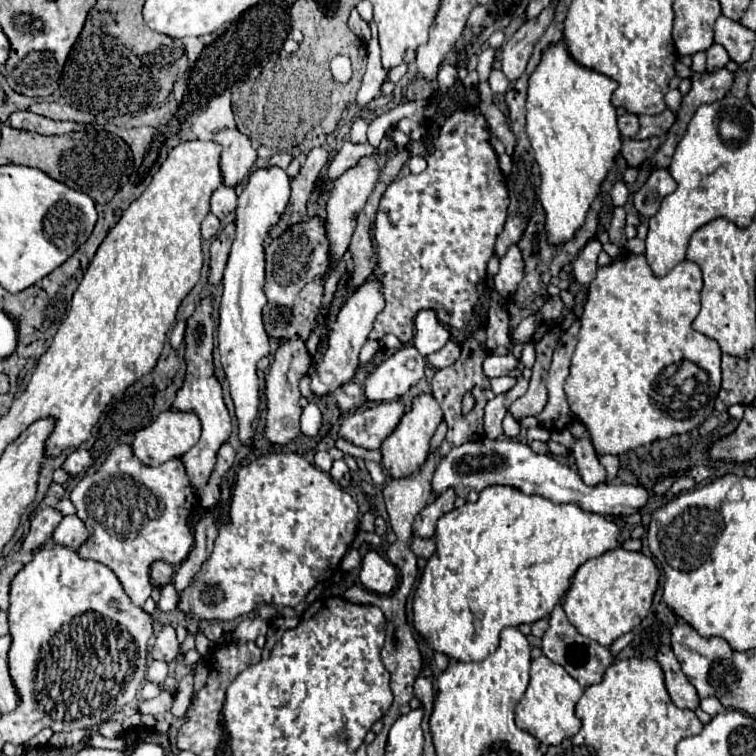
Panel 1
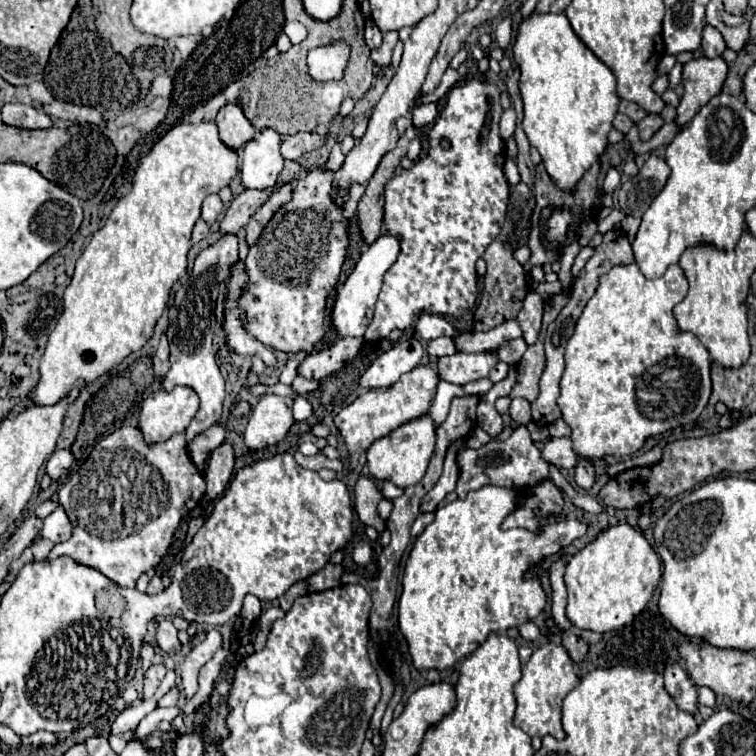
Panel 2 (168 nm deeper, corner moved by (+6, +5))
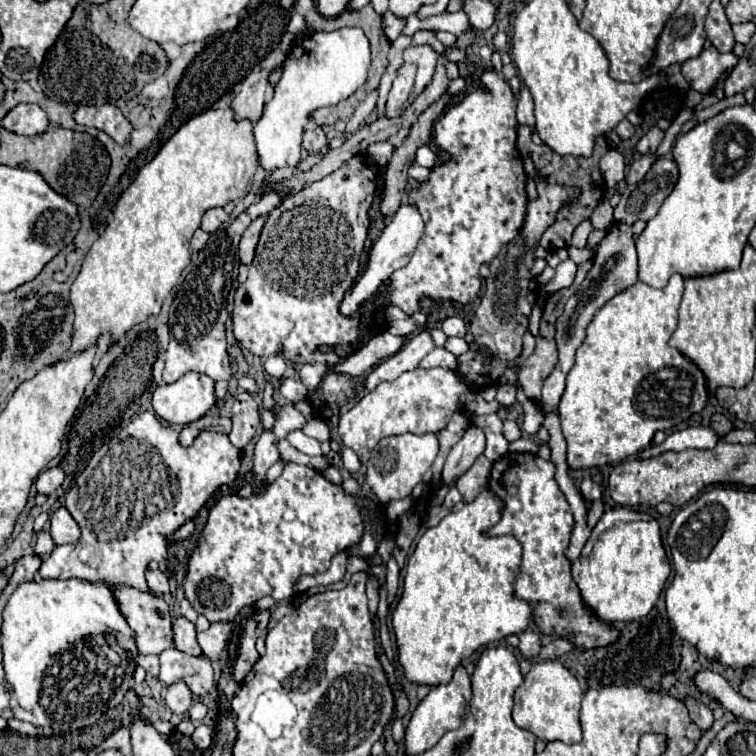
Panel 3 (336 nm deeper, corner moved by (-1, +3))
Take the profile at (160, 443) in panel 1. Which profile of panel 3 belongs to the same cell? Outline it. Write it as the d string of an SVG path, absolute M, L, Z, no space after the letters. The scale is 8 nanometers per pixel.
M188 373L176 383L162 385L152 395L154 413L170 425L188 425L214 407L212 379Z

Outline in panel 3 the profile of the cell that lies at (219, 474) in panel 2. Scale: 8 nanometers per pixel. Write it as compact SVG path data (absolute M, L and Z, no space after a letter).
M240 393L232 405L232 431L228 435L236 449L244 449L260 427L260 413L250 393Z

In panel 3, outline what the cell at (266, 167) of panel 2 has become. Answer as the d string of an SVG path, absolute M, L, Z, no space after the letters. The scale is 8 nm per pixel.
M344 27L332 33L314 33L294 43L284 63L284 73L274 85L272 99L264 105L260 121L254 125L258 161L266 173L296 167L300 161L302 127L314 109L336 105L364 85L370 67L370 47L364 31Z

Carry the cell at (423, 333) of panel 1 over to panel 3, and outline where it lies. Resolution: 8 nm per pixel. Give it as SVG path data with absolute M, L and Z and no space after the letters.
M448 317L444 323L442 323L442 331L446 333L446 337L464 337L466 335L466 323L458 317Z

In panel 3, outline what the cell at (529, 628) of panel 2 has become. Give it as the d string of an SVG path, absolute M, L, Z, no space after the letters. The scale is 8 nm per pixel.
M524 631L520 635L520 645L518 649L526 655L526 657L536 657L542 649L542 643L540 643L540 635L534 633L534 631Z

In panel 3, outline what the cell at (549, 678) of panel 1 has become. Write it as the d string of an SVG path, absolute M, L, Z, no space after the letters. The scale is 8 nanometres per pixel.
M538 661L526 673L524 683L516 689L514 695L514 723L526 731L532 731L542 741L564 741L568 745L580 743L582 731L578 721L582 701L582 689L578 679L570 669L566 669L560 661Z

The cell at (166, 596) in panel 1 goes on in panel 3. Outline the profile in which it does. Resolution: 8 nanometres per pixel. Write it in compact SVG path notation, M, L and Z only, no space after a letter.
M156 569L156 571L146 571L146 581L148 581L148 587L154 595L168 595L170 589L168 589L168 577Z

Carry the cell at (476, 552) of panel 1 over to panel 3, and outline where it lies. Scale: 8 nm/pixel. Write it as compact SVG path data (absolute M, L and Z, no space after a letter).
M484 489L472 503L464 503L460 511L446 515L436 527L428 529L408 559L404 591L396 609L392 611L392 629L398 645L398 661L412 683L448 683L460 661L468 659L476 649L494 641L502 641L512 633L520 635L528 627L532 605L514 595L522 547L514 535L486 535L486 531L500 521L502 509L504 503L490 489Z

